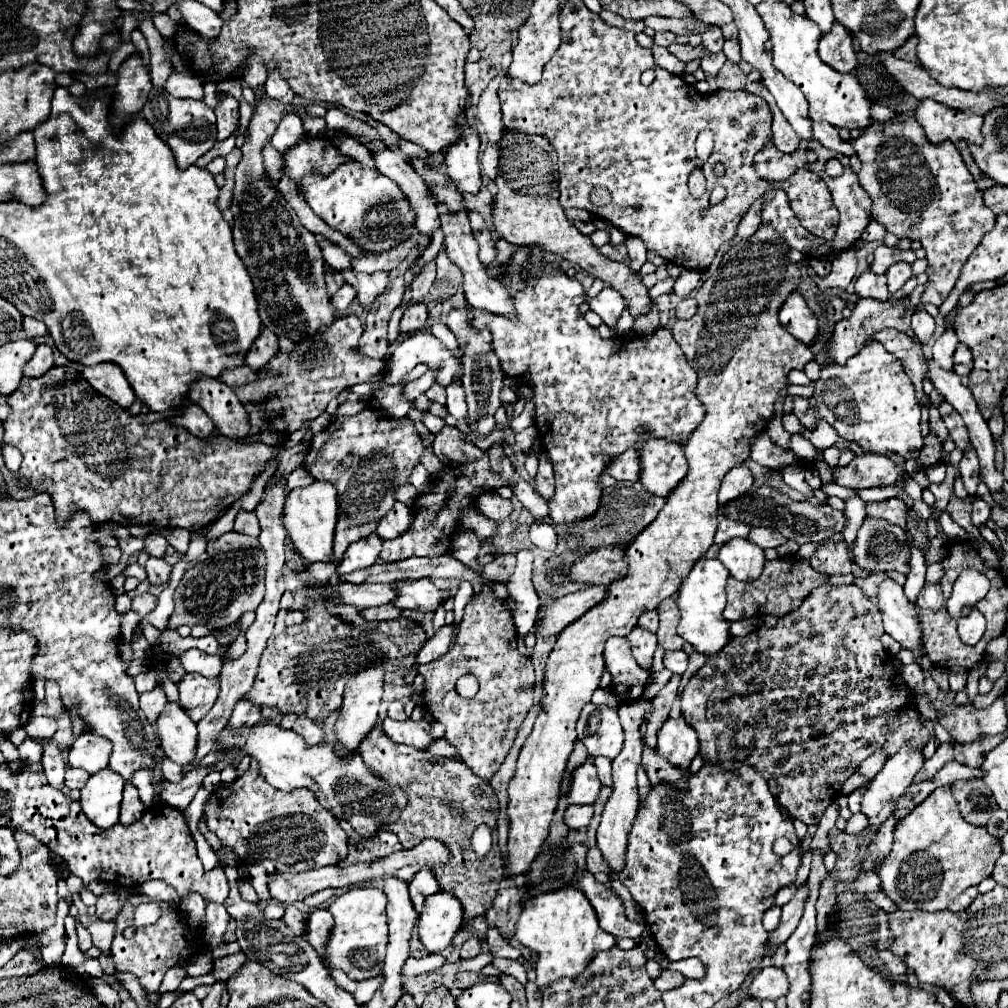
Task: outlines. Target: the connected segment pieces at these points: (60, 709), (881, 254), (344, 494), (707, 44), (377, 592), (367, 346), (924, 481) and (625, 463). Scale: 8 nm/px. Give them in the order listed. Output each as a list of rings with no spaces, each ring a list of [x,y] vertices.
[[[54,681],[46,683],[46,695],[40,703],[36,703],[32,715],[44,715],[44,717],[62,717],[68,709],[60,701],[60,689]]]
[[[882,245],[874,253],[874,265],[870,269],[876,275],[882,275],[882,273],[886,273],[890,269],[890,265],[900,263],[900,261],[912,265],[916,261],[916,253],[914,251],[902,251],[902,249],[890,249],[890,247]]]
[[[364,409],[354,417],[334,417],[332,423],[314,435],[312,439],[312,447],[306,455],[306,469],[308,473],[318,479],[318,481],[328,481],[338,489],[338,525],[336,525],[336,539],[334,539],[334,559],[330,563],[312,563],[308,565],[308,573],[318,579],[320,583],[328,583],[330,577],[336,575],[336,565],[340,561],[340,557],[344,555],[344,551],[348,549],[350,543],[360,541],[364,537],[368,537],[378,521],[384,517],[384,513],[388,513],[392,509],[392,505],[396,503],[394,493],[400,485],[408,483],[408,477],[412,473],[412,469],[418,465],[418,459],[424,451],[422,439],[418,437],[414,425],[410,419],[390,419],[384,417],[378,409]]]
[[[710,27],[704,35],[702,35],[702,45],[708,53],[718,53],[722,51],[722,43],[724,43],[724,37],[722,37],[722,31],[718,27]]]
[[[340,583],[338,593],[344,603],[354,605],[356,609],[368,609],[376,605],[386,605],[392,603],[394,597],[398,595],[398,589],[394,583],[390,585],[354,585],[354,583]]]
[[[396,277],[392,281],[392,287],[382,293],[370,307],[366,317],[366,331],[358,343],[358,353],[372,357],[372,359],[384,359],[388,355],[388,321],[392,311],[400,305],[404,295],[404,277]]]
[[[860,455],[854,457],[852,463],[844,469],[836,467],[832,469],[834,481],[842,487],[850,489],[868,489],[868,487],[890,487],[890,485],[902,485],[904,477],[912,477],[922,489],[930,485],[924,465],[916,459],[906,459],[902,465],[890,461],[884,455]]]
[[[636,447],[622,453],[618,459],[614,459],[608,469],[608,475],[612,475],[618,481],[638,481],[640,479],[640,453]]]

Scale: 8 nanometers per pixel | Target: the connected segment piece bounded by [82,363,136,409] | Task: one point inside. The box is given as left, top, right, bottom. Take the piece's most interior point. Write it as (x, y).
(106, 378)

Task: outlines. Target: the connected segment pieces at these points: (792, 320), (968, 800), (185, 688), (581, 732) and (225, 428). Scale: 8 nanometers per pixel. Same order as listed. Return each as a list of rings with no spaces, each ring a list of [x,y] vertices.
[[[794,291],[786,303],[782,305],[780,309],[780,323],[798,339],[802,341],[804,345],[814,345],[816,337],[818,337],[818,331],[820,331],[820,325],[818,325],[818,319],[816,315],[812,313],[812,309],[806,305],[804,297]]]
[[[980,779],[956,783],[952,787],[952,793],[960,805],[962,817],[972,825],[984,827],[988,823],[990,815],[998,809],[998,805],[992,797],[992,791]]]
[[[188,673],[178,685],[178,691],[180,691],[178,703],[188,713],[188,717],[196,723],[216,703],[218,689],[220,689],[220,683],[216,679],[206,679],[198,673]]]
[[[588,703],[576,723],[578,739],[586,745],[590,757],[614,759],[624,743],[624,731],[618,719],[618,705],[596,707]]]
[[[200,377],[192,385],[190,399],[212,417],[216,429],[224,437],[232,437],[234,441],[248,441],[250,437],[248,413],[232,387],[216,379]]]

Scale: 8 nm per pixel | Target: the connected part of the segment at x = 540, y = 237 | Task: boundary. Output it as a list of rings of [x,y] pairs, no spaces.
[[[498,189],[496,203],[494,203],[494,229],[498,235],[502,235],[508,243],[516,247],[528,247],[528,245],[540,245],[548,253],[556,253],[564,257],[570,263],[580,265],[582,271],[590,273],[592,277],[608,283],[608,287],[616,289],[624,299],[626,307],[632,313],[632,317],[646,315],[650,311],[652,299],[648,295],[648,289],[642,285],[642,281],[632,273],[626,265],[608,261],[608,257],[602,257],[590,237],[582,235],[564,215],[564,209],[560,207],[560,189],[548,189],[548,193],[540,193],[540,197],[528,197],[528,193],[514,193],[514,189]]]

